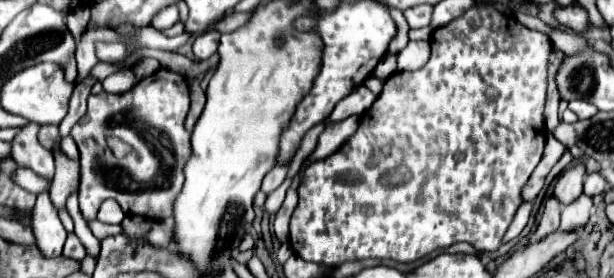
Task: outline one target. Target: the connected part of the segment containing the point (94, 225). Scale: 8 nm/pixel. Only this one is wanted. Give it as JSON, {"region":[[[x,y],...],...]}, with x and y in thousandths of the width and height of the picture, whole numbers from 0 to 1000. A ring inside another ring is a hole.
{"region":[[[156,788],[147,795],[143,817],[150,824],[150,838],[153,838],[153,853],[156,853],[160,867],[166,867],[166,860],[173,860],[173,853],[179,853],[179,845],[202,838],[202,824],[199,824],[195,809],[169,809],[169,802],[160,802]]]}

